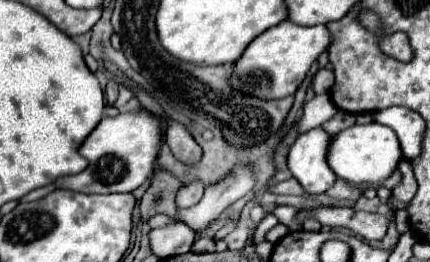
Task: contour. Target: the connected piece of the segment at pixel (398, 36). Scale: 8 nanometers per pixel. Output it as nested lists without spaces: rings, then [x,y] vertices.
[[[396,32],[396,34],[392,34],[392,36],[386,36],[380,46],[382,46],[382,50],[384,50],[388,56],[392,56],[392,58],[396,58],[396,60],[402,60],[402,62],[410,62],[410,60],[412,60],[410,38],[408,38],[408,34],[404,34],[404,32]]]

